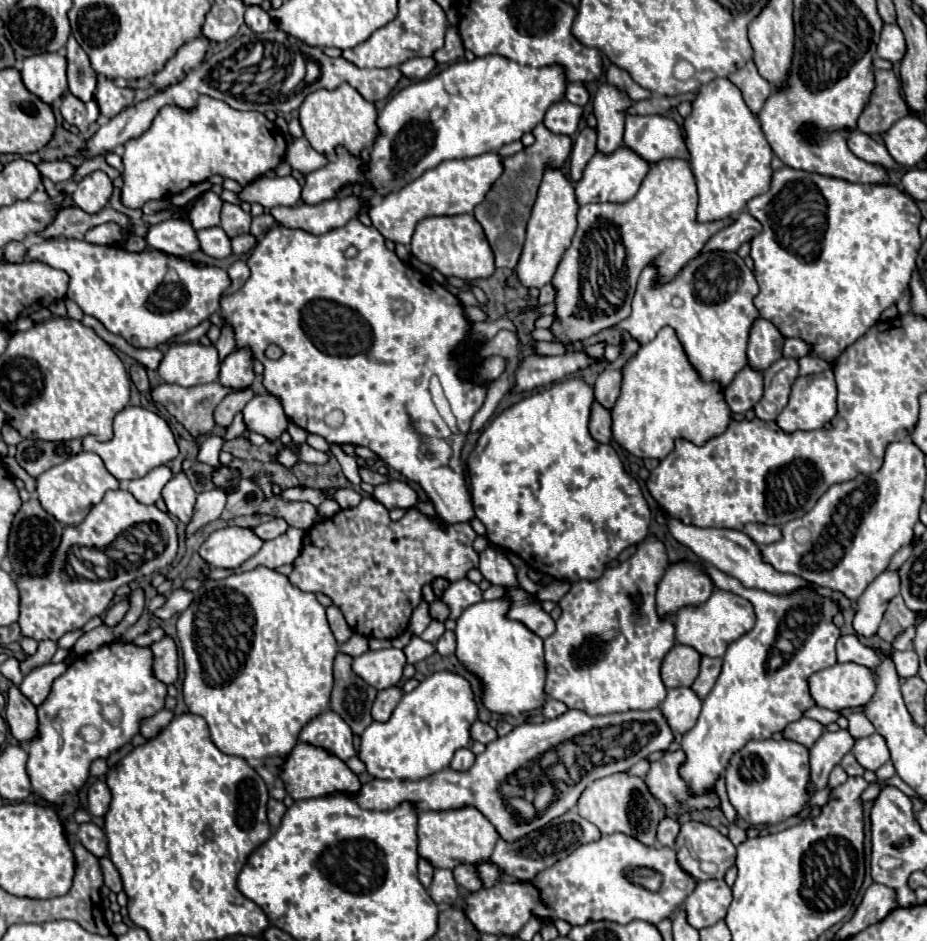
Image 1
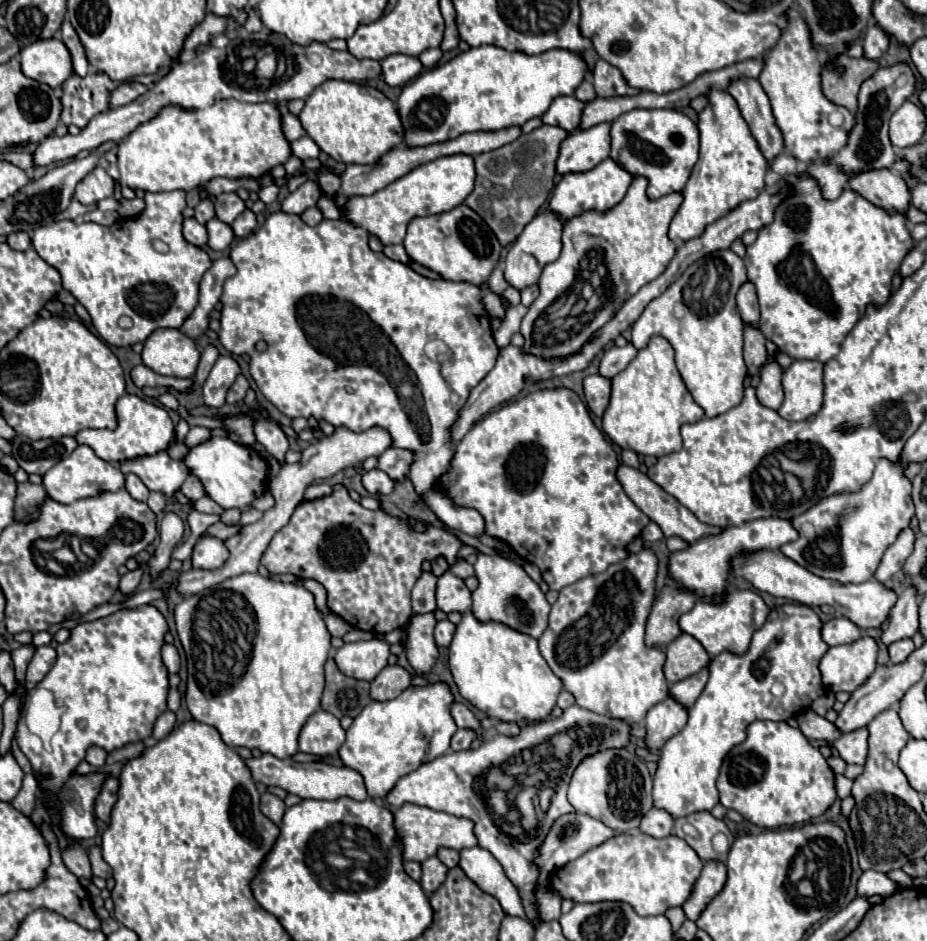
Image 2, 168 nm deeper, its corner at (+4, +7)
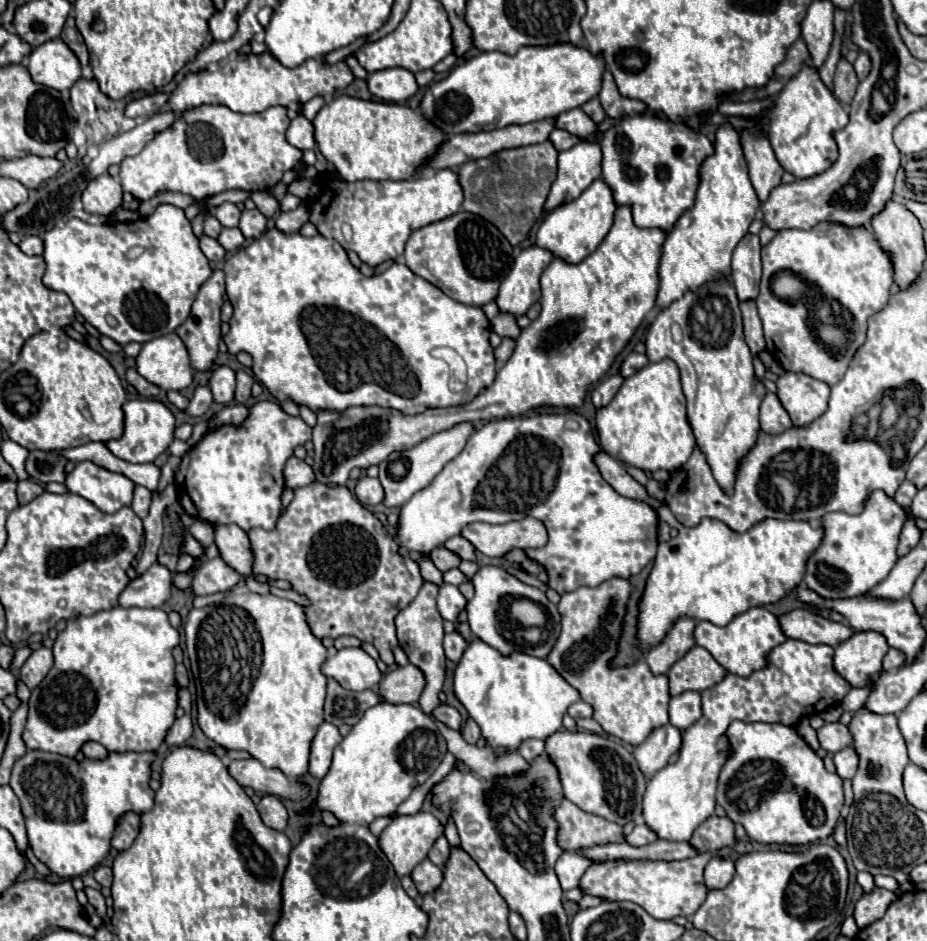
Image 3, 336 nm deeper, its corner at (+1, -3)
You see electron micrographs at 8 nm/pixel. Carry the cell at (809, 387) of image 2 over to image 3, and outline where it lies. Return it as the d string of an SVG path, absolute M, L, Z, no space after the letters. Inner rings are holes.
M785 372L777 380L777 396L783 404L783 408L789 412L789 418L793 426L807 426L813 420L817 420L825 410L827 410L827 400L829 400L829 386L823 384L821 380L815 380L807 374L795 374L795 372Z

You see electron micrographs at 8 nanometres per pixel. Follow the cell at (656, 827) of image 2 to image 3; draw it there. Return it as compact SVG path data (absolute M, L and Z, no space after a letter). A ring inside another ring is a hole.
M637 824L633 828L633 832L627 836L627 842L633 846L645 846L645 844L653 844L657 840L659 840L659 836L647 824Z

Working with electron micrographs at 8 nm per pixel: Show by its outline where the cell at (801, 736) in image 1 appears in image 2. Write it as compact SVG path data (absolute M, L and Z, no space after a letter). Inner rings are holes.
M804 710L796 716L802 734L808 740L824 740L832 744L836 738L840 738L840 730L836 730L834 722L828 722L824 716L814 714L812 710Z

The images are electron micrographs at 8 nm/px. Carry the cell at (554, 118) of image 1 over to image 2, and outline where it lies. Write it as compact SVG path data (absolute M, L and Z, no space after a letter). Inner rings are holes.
M560 96L552 102L552 106L548 108L548 112L542 116L544 124L552 124L552 126L560 126L568 132L576 130L582 118L582 110L584 110L584 102L580 102L574 96Z

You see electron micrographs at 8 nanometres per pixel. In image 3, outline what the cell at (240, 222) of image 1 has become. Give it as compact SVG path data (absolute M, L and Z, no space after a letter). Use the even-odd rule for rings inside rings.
M225 202L221 204L217 210L215 210L215 218L221 222L221 226L227 226L227 228L235 228L239 224L239 218L241 218L241 210L231 204L231 202Z

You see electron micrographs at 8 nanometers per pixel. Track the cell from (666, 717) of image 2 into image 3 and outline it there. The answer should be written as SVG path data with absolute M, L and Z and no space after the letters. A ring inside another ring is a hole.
M665 724L655 728L647 740L643 744L639 744L635 748L635 760L639 764L639 768L643 770L643 774L647 778L651 778L657 770L665 768L669 758L681 748L681 730Z

